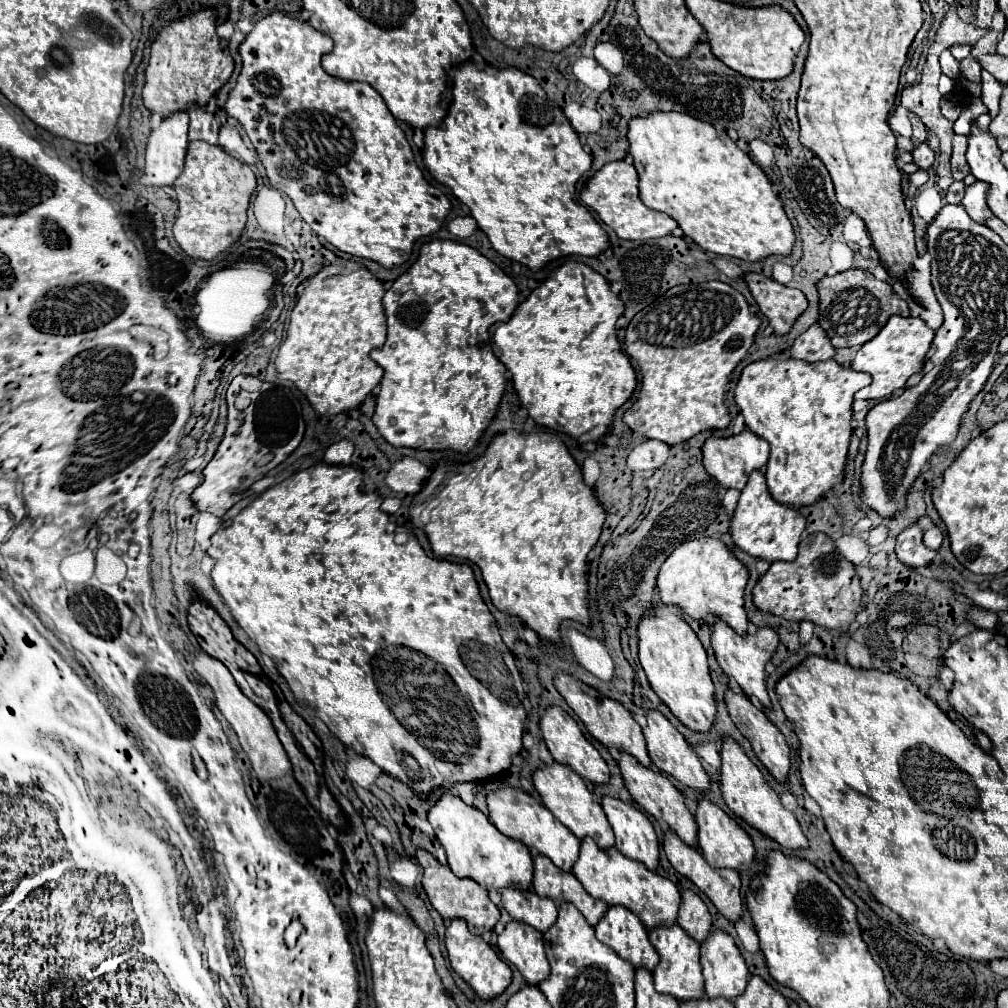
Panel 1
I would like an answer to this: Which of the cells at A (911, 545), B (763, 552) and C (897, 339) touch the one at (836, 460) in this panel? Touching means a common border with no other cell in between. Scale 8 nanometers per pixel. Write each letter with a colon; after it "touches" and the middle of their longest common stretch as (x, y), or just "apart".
A: apart
B: touches (772, 496)
C: touches (863, 386)

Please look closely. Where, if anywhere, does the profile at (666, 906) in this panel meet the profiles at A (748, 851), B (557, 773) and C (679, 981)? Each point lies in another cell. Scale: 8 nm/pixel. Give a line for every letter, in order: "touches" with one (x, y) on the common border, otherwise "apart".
A: apart
B: touches (596, 843)
C: touches (662, 926)

